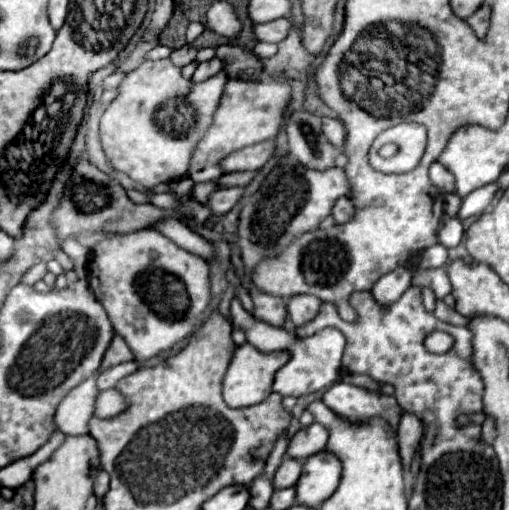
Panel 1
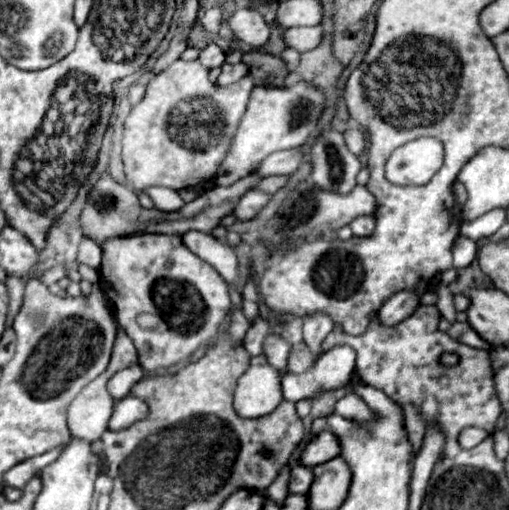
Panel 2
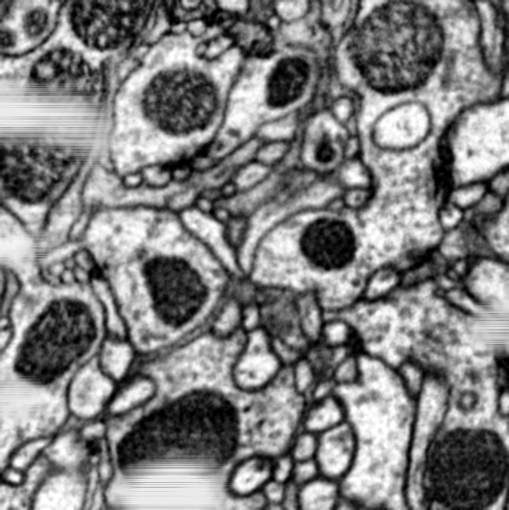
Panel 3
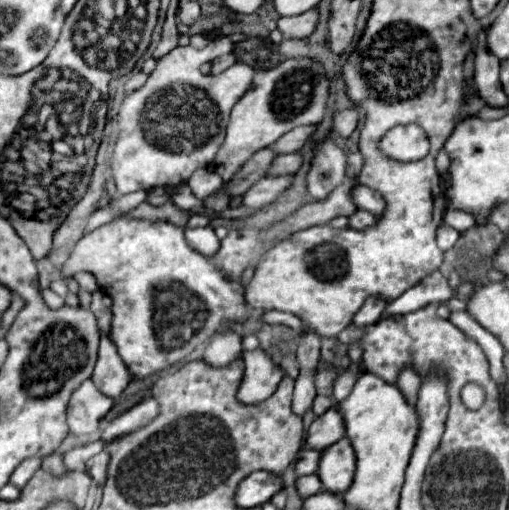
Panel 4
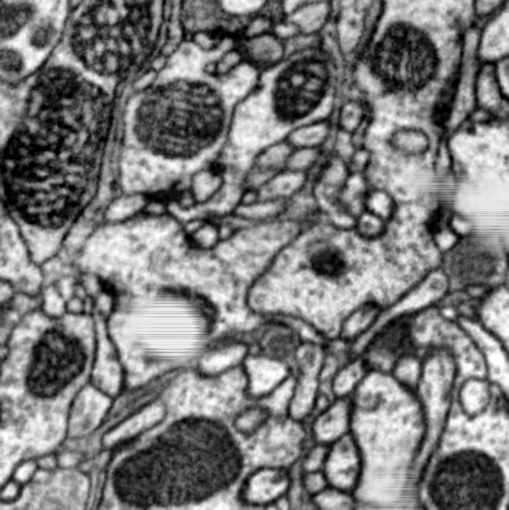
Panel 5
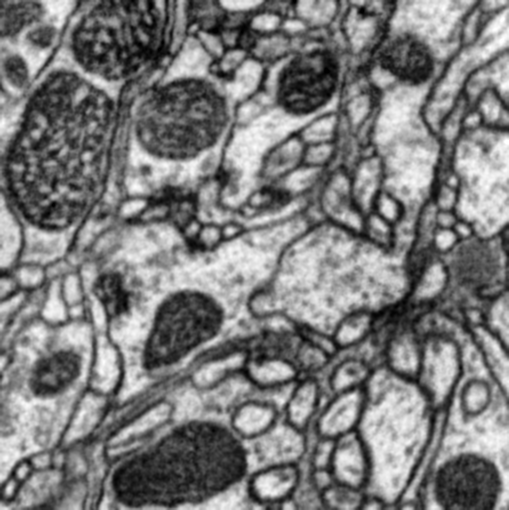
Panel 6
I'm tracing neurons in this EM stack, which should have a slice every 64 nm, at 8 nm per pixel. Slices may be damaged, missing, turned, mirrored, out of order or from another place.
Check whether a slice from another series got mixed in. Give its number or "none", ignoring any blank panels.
none

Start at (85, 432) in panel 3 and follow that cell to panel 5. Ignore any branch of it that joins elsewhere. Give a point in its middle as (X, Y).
(67, 460)

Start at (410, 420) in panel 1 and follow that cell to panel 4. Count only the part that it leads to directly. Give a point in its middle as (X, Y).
(409, 380)

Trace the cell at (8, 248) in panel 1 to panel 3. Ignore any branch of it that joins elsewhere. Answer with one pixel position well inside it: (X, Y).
(55, 329)

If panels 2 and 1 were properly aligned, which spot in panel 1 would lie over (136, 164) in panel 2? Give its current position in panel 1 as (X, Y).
(119, 160)

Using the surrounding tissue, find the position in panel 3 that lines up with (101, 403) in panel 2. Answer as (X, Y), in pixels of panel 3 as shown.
(97, 383)

